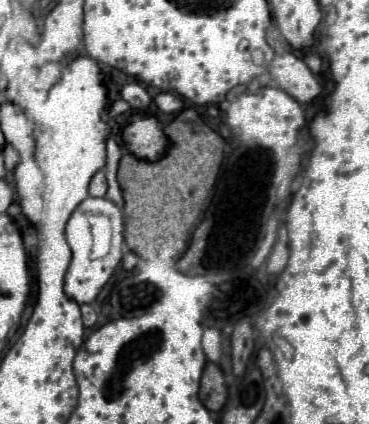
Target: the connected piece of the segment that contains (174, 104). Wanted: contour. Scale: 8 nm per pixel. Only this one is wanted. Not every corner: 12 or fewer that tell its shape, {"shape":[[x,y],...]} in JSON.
{"shape":[[160,92],[156,106],[162,112],[178,112],[184,102],[174,92]]}

